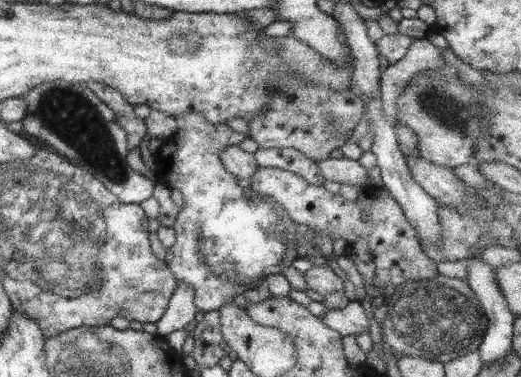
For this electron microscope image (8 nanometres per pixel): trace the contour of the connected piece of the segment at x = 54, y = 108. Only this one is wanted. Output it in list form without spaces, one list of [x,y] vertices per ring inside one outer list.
[[[52,81],[30,89],[30,93],[23,95],[22,99],[28,111],[22,120],[25,133],[40,137],[74,165],[97,177],[124,204],[146,203],[153,196],[156,181],[130,167],[127,162],[129,153],[126,131],[116,121],[114,110],[90,89],[82,85],[66,85],[66,81]]]

